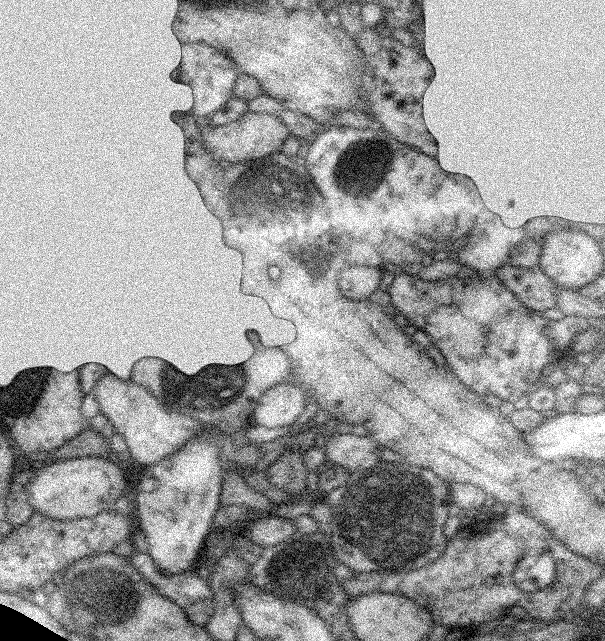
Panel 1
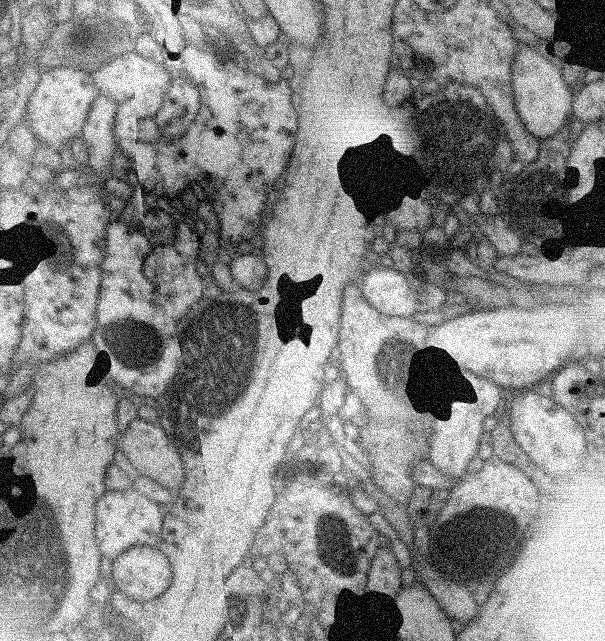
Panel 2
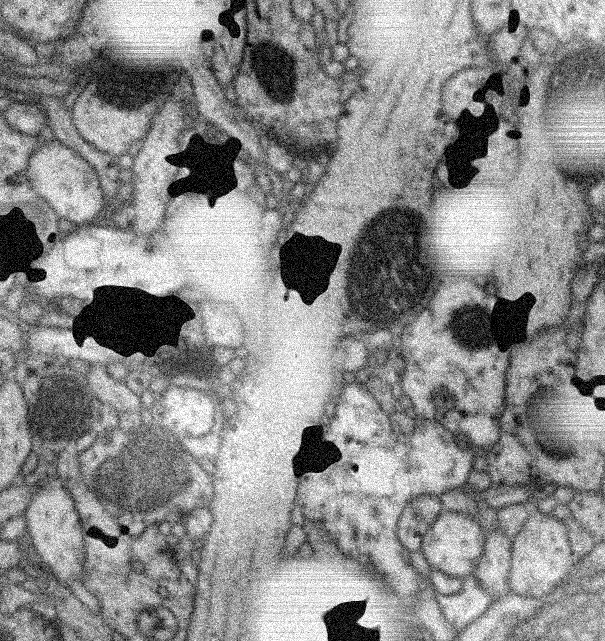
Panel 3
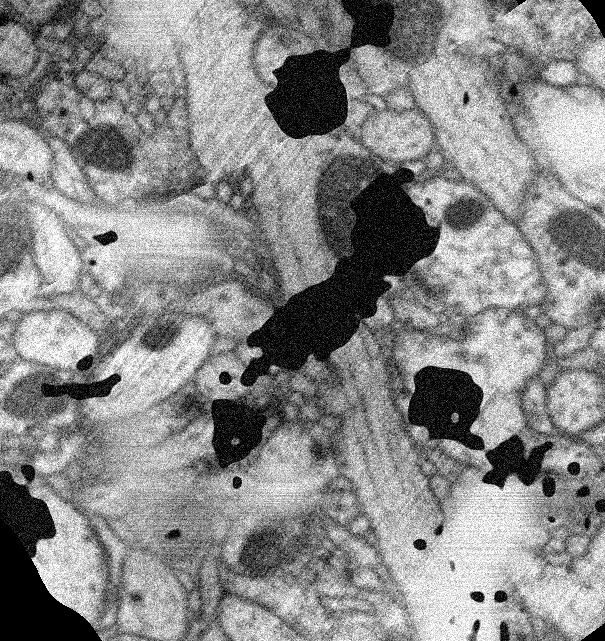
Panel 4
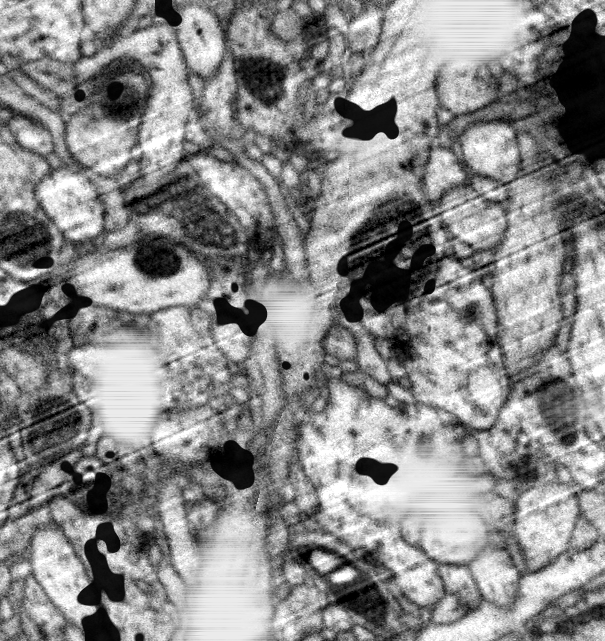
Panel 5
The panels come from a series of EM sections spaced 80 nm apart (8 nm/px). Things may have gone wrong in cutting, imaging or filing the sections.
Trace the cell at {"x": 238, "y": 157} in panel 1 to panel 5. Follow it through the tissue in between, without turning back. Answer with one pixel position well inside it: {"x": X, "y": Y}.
{"x": 469, "y": 219}

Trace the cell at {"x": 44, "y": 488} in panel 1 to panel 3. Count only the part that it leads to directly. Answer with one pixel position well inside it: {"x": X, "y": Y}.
{"x": 61, "y": 179}

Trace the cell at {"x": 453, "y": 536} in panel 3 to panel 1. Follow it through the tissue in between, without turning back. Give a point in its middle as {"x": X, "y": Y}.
{"x": 571, "y": 260}

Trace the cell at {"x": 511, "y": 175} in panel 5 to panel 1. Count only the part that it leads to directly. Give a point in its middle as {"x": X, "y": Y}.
{"x": 208, "y": 78}

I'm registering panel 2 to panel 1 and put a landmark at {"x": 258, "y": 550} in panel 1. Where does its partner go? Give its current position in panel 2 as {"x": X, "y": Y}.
{"x": 532, "y": 250}

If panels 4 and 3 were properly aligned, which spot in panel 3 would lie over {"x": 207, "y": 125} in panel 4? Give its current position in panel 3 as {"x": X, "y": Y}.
{"x": 366, "y": 108}

